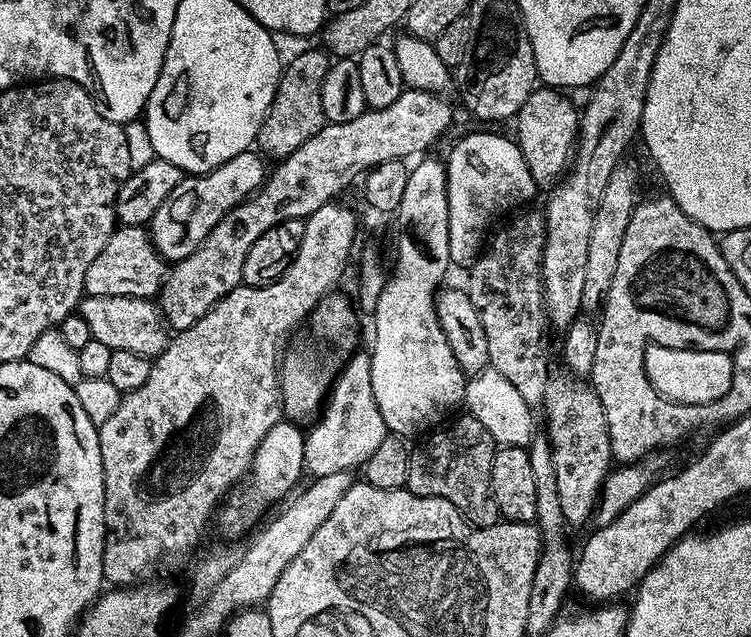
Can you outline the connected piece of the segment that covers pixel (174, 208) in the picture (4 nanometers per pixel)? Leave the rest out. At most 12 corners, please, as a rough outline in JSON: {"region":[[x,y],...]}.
{"region":[[249,150],[188,174],[154,210],[165,261],[198,246],[266,179]]}

